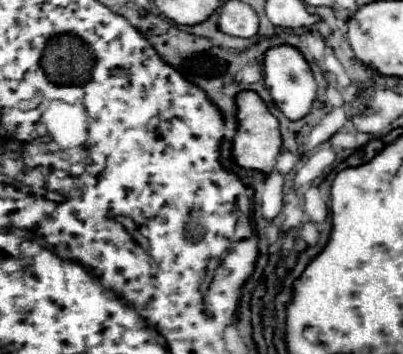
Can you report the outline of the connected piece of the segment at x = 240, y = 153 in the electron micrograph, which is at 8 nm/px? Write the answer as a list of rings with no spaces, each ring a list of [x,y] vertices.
[[[240,91],[234,97],[236,103],[236,131],[232,137],[232,159],[238,167],[242,169],[252,169],[260,171],[266,177],[274,171],[276,167],[276,155],[282,149],[282,139],[278,131],[278,119],[268,111],[266,103],[256,91]]]

